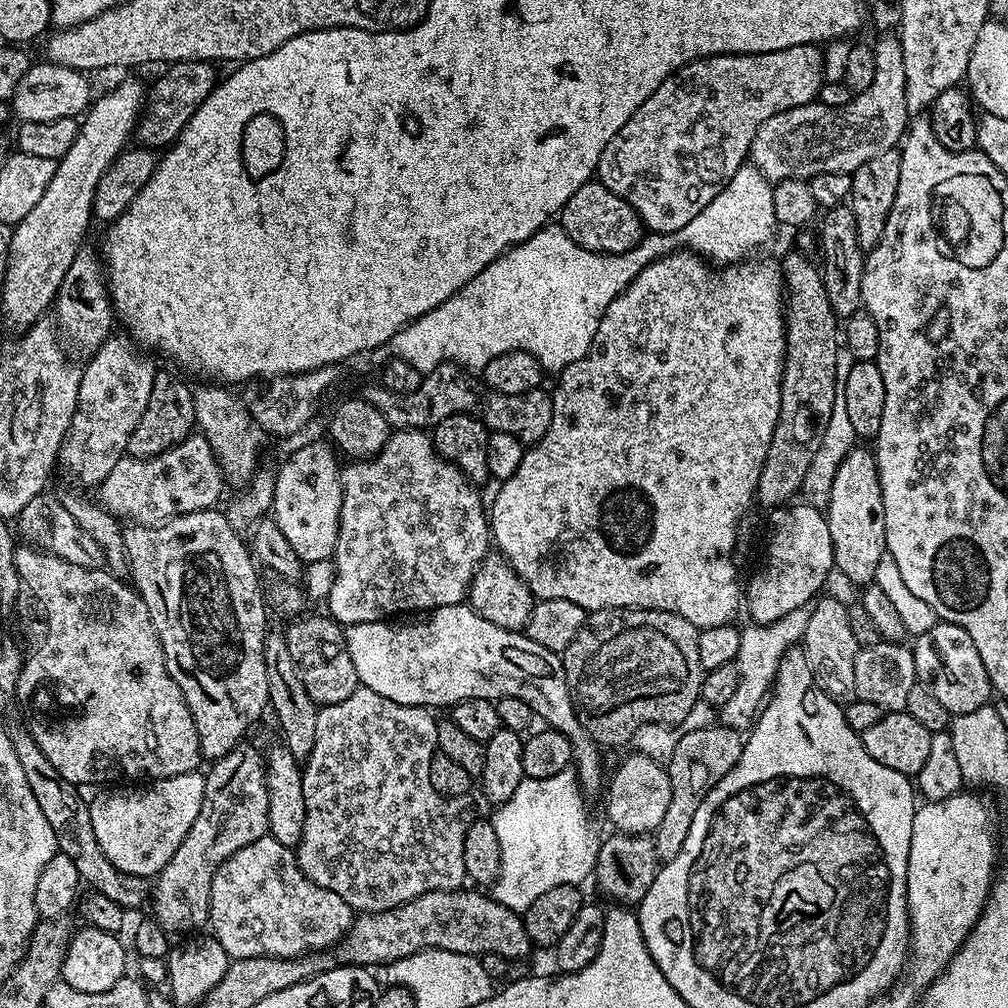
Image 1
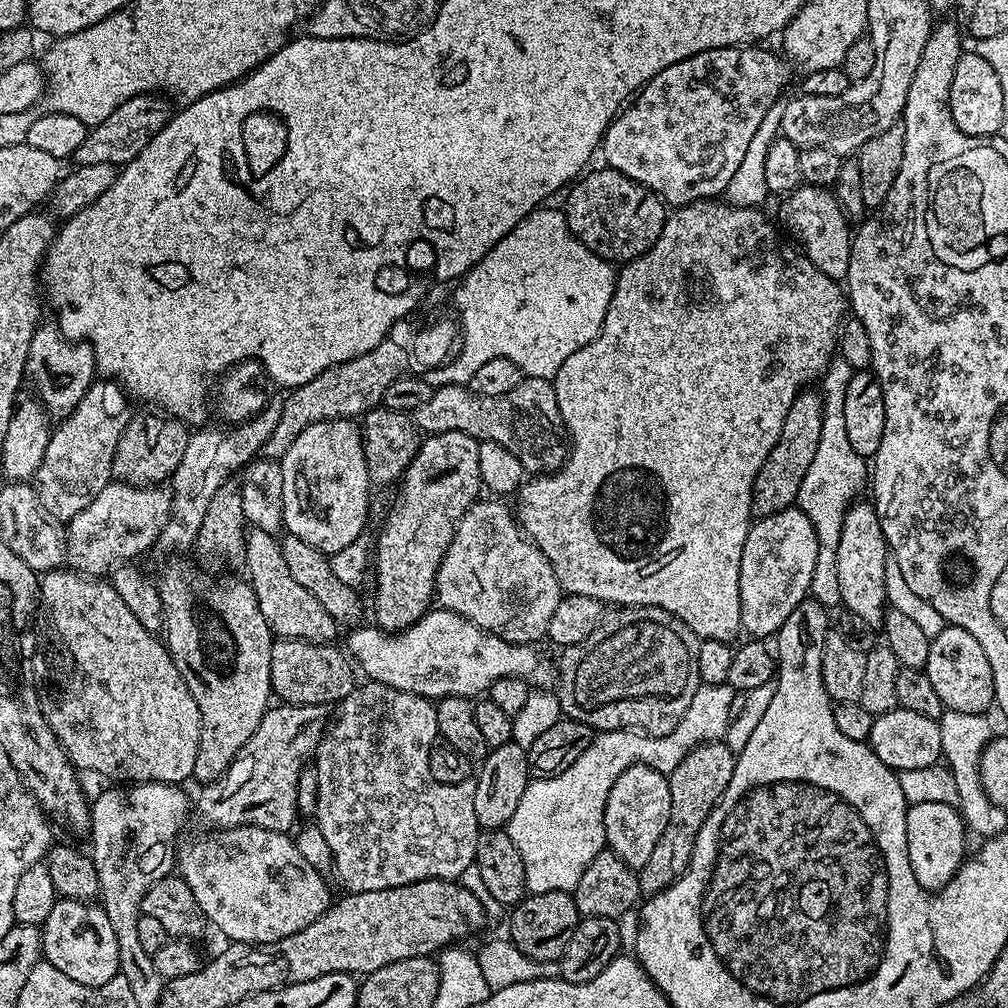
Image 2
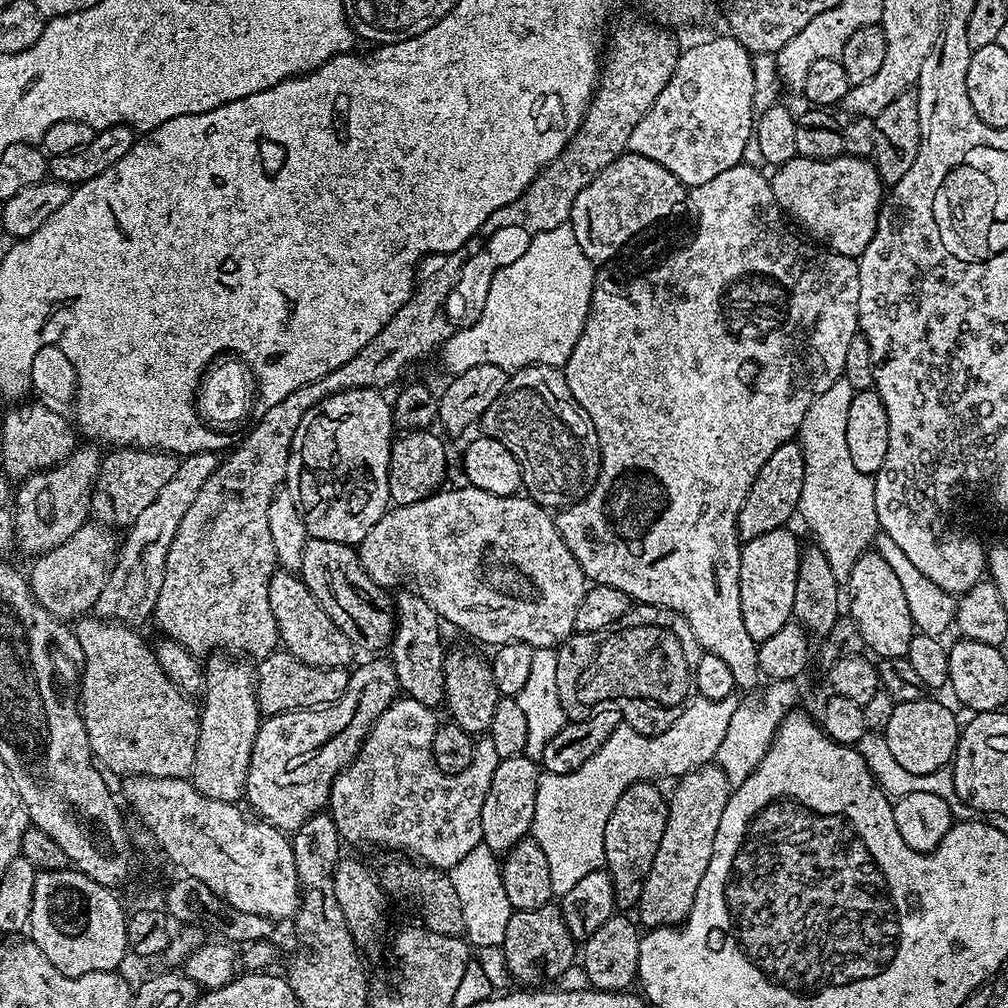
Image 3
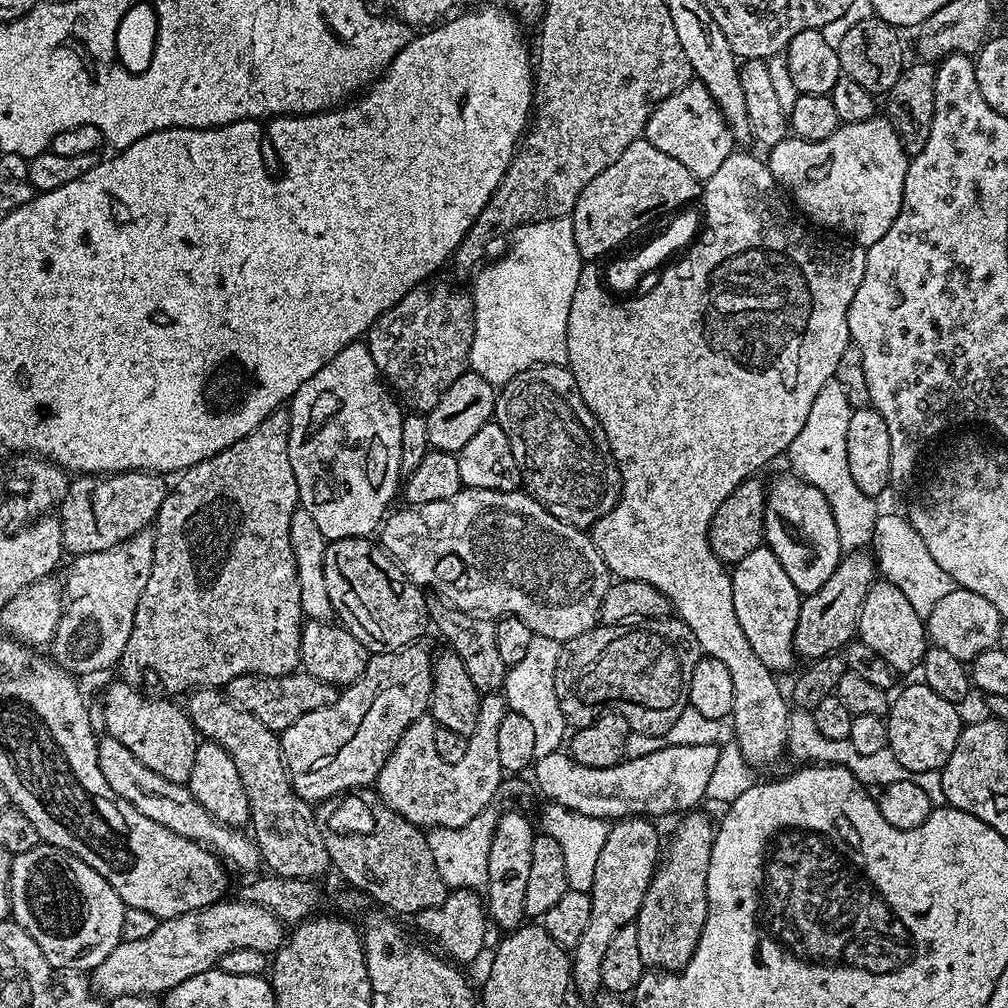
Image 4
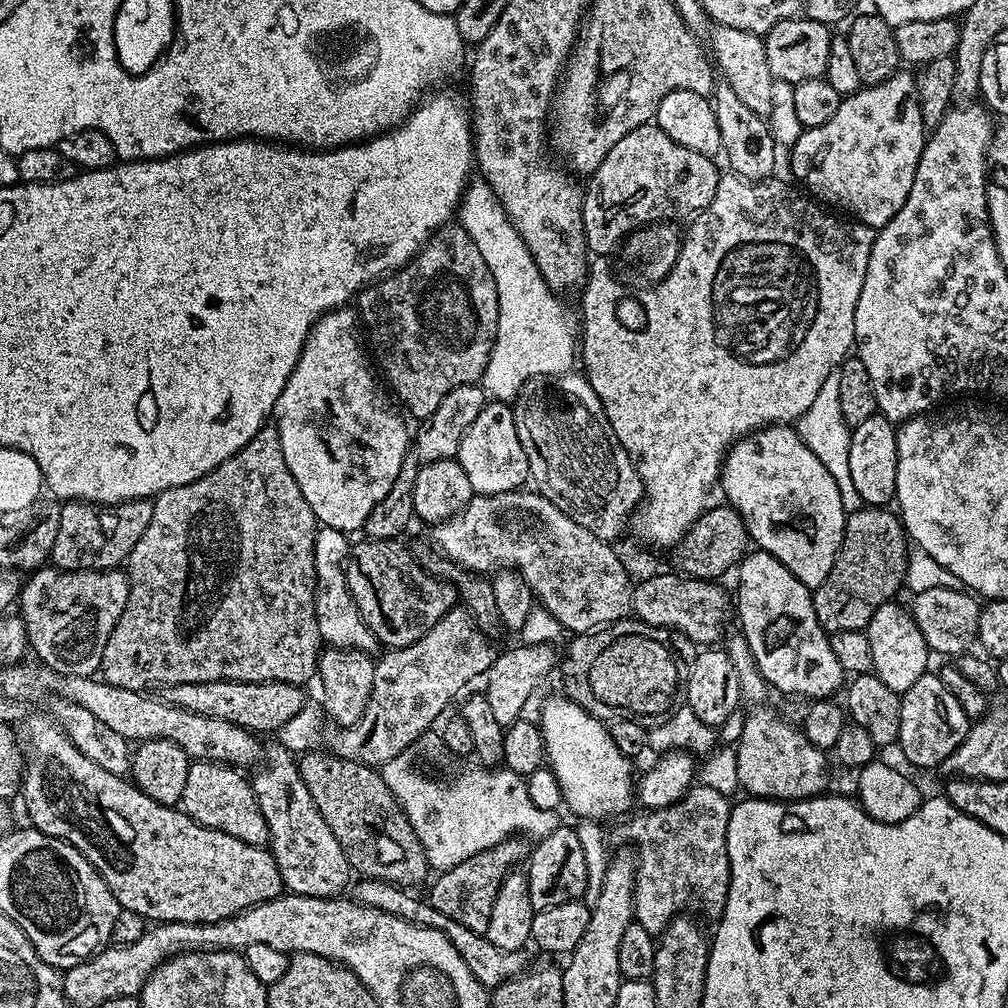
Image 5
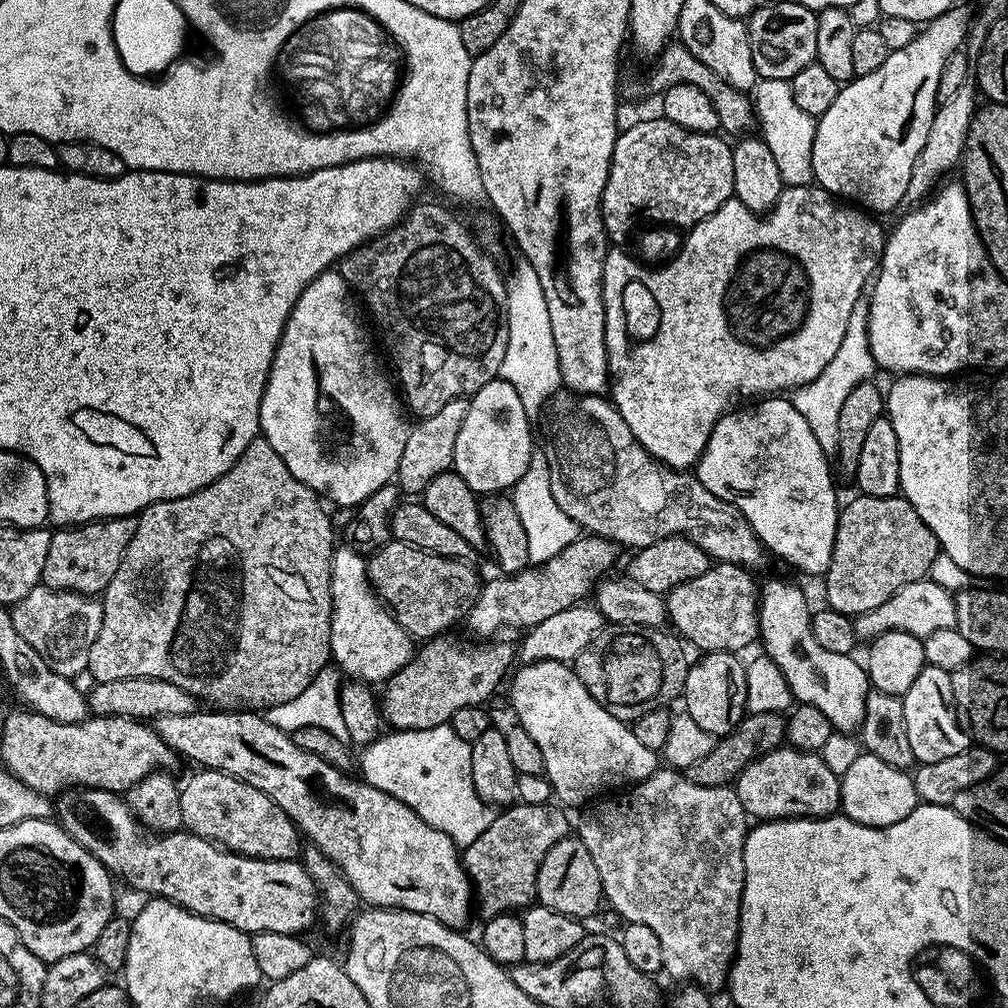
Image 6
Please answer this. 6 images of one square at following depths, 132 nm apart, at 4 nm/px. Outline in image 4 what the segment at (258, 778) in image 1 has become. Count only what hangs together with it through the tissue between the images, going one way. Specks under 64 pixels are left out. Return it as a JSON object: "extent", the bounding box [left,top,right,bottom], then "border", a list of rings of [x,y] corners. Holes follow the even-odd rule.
{"extent":[279,643,433,802],"border":[[[423,643],[408,644],[396,652],[377,652],[371,657],[354,683],[347,685],[330,706],[302,714],[294,726],[279,733],[281,754],[293,791],[309,802],[321,802],[353,790],[377,783],[379,772],[400,736],[420,716],[429,711],[432,703],[433,653],[423,648]]]}

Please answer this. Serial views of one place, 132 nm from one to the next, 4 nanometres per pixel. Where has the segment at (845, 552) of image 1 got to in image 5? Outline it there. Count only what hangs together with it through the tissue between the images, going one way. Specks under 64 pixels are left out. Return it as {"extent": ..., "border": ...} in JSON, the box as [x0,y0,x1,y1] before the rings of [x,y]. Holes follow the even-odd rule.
{"extent":[867,602,930,694],"border":[[[889,602],[874,610],[874,618],[870,618],[867,626],[870,638],[870,654],[872,655],[872,672],[890,686],[890,690],[903,694],[918,682],[929,671],[928,656],[930,649],[918,622],[914,622],[911,611],[897,602]]]}

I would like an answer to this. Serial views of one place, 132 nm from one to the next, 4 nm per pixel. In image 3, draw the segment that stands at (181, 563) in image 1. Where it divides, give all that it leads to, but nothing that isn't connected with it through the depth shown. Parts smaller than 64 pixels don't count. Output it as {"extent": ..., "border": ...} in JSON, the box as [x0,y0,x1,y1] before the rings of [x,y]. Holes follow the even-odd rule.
{"extent":[190,654,262,804],"border":[[[216,654],[209,660],[212,661],[203,669],[204,708],[202,704],[198,712],[200,729],[190,779],[199,792],[206,794],[206,798],[236,804],[244,796],[250,754],[262,719],[256,701],[256,681],[253,669],[247,668],[243,659]]]}

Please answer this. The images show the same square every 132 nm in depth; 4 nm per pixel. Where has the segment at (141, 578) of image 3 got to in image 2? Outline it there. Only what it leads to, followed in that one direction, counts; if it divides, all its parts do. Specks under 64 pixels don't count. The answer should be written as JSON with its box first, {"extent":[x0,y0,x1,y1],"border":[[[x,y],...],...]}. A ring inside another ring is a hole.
{"extent":[159,402,282,552],"border":[[[273,402],[264,407],[254,418],[243,420],[241,424],[231,426],[204,426],[193,431],[186,442],[186,450],[182,453],[182,462],[178,462],[178,470],[170,478],[172,509],[168,515],[166,526],[160,532],[159,547],[169,548],[172,552],[184,552],[195,545],[198,534],[202,530],[202,518],[206,518],[206,510],[210,506],[210,498],[225,487],[227,476],[241,471],[261,455],[264,443],[274,434],[274,426],[278,426],[278,418],[282,418],[282,403]]]}

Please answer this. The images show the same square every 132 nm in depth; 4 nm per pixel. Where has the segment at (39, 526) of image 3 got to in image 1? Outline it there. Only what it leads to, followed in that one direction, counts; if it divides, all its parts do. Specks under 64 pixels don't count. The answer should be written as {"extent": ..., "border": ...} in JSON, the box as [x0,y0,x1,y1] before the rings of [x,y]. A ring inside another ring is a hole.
{"extent":[58,334,158,485],"border":[[[128,334],[109,336],[95,354],[87,357],[88,365],[83,365],[80,373],[78,406],[60,447],[58,461],[59,467],[64,467],[78,483],[100,485],[127,453],[130,434],[134,434],[134,426],[138,426],[138,418],[146,410],[150,386],[154,386],[158,371],[151,358]]]}

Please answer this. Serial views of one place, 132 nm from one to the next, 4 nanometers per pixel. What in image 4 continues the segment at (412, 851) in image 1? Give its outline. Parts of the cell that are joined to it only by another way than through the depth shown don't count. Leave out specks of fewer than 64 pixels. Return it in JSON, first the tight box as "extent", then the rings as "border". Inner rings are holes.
{"extent":[376,695,506,828],"border":[[[485,695],[480,701],[480,713],[478,714],[478,726],[476,727],[476,732],[474,735],[468,737],[468,746],[465,757],[462,758],[460,763],[449,765],[444,763],[444,761],[442,761],[442,758],[438,757],[438,750],[435,749],[434,734],[436,733],[436,729],[438,727],[436,722],[434,721],[434,719],[432,719],[431,715],[425,714],[423,716],[420,716],[418,719],[415,720],[414,723],[411,724],[410,727],[407,728],[406,731],[402,733],[399,741],[395,744],[394,750],[391,752],[391,754],[389,754],[386,762],[383,764],[383,768],[379,772],[379,778],[376,783],[376,792],[378,796],[382,799],[384,803],[386,803],[387,806],[396,811],[396,813],[399,813],[402,817],[408,819],[410,823],[415,824],[416,826],[419,826],[421,828],[458,828],[468,824],[468,822],[470,822],[470,820],[472,820],[474,816],[482,814],[484,809],[487,809],[489,805],[492,804],[491,800],[495,798],[496,791],[498,794],[502,788],[502,777],[505,775],[505,770],[502,766],[502,762],[498,762],[498,730],[500,729],[505,711],[506,703],[505,697],[503,695]]]}

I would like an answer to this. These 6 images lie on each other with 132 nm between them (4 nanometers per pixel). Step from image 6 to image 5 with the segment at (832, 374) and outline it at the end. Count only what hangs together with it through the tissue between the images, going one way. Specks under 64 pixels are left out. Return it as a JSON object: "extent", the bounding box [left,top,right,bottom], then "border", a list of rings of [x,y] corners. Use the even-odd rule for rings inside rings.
{"extent":[794,374,862,513],"border":[[[833,374],[822,382],[822,390],[818,390],[818,395],[814,398],[814,403],[810,405],[810,410],[802,414],[800,419],[794,424],[796,432],[806,442],[810,448],[810,454],[830,470],[830,478],[838,482],[838,494],[842,494],[845,513],[858,511],[862,506],[862,501],[858,490],[854,490],[854,481],[850,478],[850,438],[852,429],[849,428],[846,418],[842,418],[842,406],[838,399],[838,375]]]}

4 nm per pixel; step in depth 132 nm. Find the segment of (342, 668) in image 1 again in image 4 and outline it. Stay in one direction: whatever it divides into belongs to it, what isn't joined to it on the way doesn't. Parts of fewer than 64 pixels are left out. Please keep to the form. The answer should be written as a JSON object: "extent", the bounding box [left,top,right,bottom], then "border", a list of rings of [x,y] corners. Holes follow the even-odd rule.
{"extent":[226,670,337,734],"border":[[[303,670],[285,676],[246,674],[234,678],[226,686],[226,697],[230,703],[252,714],[277,734],[294,726],[294,722],[298,722],[302,714],[310,714],[310,710],[322,710],[322,706],[330,706],[336,701],[337,695],[337,685],[322,682],[322,678],[314,678],[309,672]]]}

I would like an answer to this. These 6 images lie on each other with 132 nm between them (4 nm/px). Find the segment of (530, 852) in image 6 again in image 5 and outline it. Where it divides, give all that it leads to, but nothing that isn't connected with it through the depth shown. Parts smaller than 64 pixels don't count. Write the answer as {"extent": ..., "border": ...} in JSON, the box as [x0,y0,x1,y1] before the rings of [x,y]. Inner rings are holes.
{"extent":[426,835,530,932],"border":[[[519,835],[509,836],[498,842],[492,849],[474,854],[453,868],[441,871],[433,882],[432,889],[426,892],[426,898],[434,906],[434,910],[442,910],[446,918],[454,918],[469,930],[482,932],[486,930],[490,918],[490,906],[494,906],[494,898],[498,898],[498,886],[508,877],[509,872],[517,867],[519,862],[527,861],[530,855],[530,844]]]}

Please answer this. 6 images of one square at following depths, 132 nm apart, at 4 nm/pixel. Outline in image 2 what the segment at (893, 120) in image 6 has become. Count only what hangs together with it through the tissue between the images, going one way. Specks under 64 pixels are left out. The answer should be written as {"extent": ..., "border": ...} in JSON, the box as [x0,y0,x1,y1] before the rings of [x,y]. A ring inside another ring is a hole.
{"extent":[779,183,853,281],"border":[[[801,183],[799,188],[789,192],[779,201],[783,227],[793,232],[800,241],[799,247],[805,256],[818,266],[824,274],[843,281],[848,275],[848,259],[852,249],[853,233],[848,232],[847,217],[840,209],[835,195],[827,187]]]}

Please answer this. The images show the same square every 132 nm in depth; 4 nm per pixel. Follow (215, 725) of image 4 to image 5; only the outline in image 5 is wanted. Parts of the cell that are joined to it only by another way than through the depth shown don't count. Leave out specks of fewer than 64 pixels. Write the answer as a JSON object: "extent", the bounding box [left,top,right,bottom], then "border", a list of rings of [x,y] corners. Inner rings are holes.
{"extent":[250,742,354,899],"border":[[[279,742],[265,747],[264,766],[250,783],[268,827],[268,849],[278,866],[283,887],[293,895],[337,899],[351,885],[354,871],[340,844],[311,799],[295,757]]]}

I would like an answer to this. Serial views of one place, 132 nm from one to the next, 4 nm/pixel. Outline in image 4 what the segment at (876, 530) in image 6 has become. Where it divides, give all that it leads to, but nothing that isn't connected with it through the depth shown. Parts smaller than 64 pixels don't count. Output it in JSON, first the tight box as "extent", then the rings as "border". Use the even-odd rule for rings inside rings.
{"extent":[794,552,878,661],"border":[[[867,552],[843,555],[836,572],[830,574],[817,592],[807,593],[800,601],[798,626],[794,628],[797,657],[805,661],[821,660],[823,656],[839,653],[857,635],[862,614],[862,602],[878,579],[877,561]]]}

